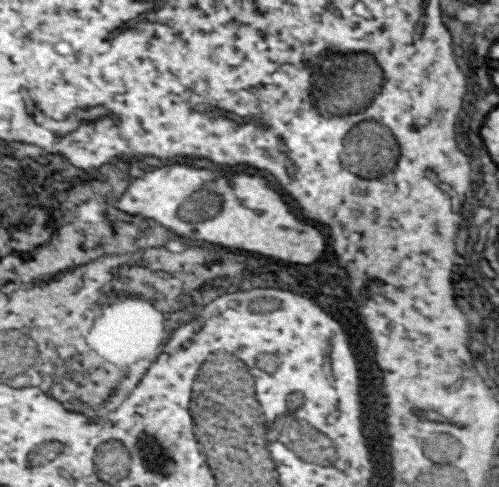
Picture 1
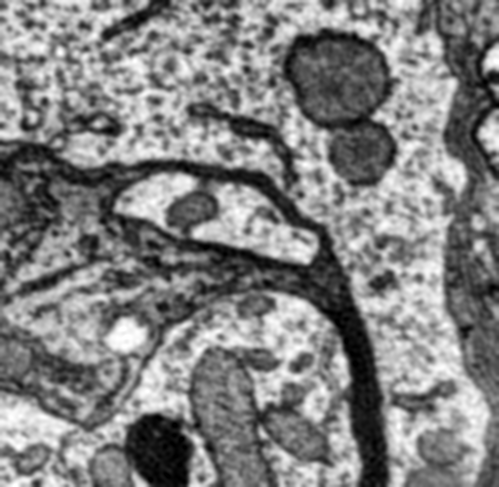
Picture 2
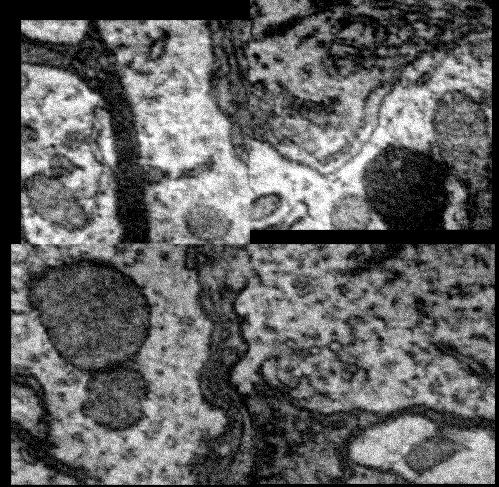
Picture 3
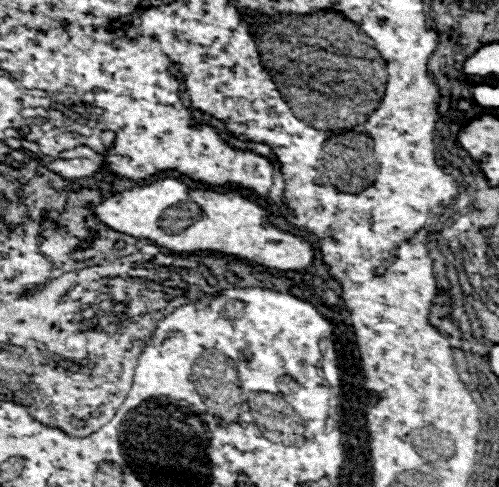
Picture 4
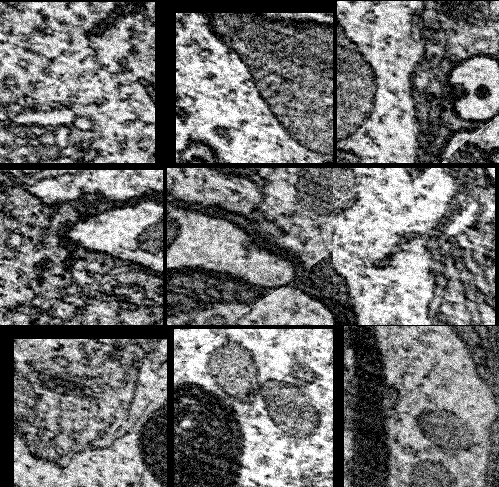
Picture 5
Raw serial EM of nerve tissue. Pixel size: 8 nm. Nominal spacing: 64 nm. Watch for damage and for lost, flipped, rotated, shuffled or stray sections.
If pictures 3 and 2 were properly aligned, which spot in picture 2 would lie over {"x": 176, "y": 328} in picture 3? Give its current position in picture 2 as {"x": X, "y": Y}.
{"x": 415, "y": 87}

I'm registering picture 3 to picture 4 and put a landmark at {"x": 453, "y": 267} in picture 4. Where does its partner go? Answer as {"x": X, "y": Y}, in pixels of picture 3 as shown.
{"x": 224, "y": 43}

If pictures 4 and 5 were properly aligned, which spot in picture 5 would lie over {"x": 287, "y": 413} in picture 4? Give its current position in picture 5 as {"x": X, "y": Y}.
{"x": 307, "y": 407}

